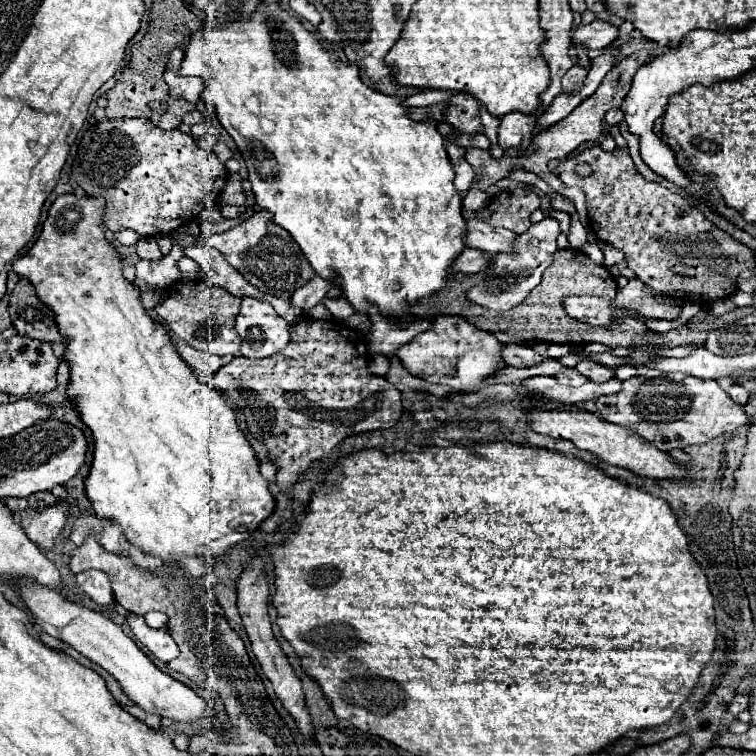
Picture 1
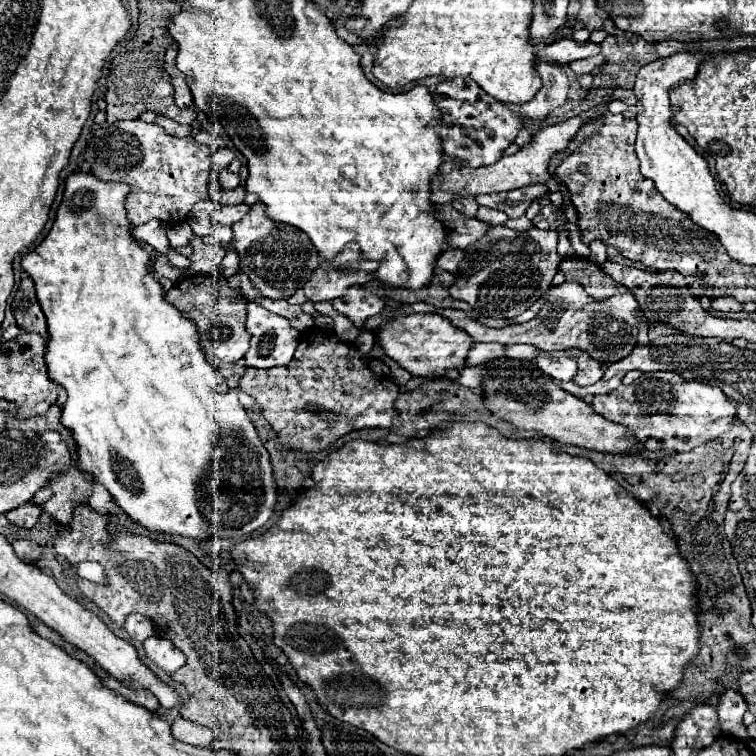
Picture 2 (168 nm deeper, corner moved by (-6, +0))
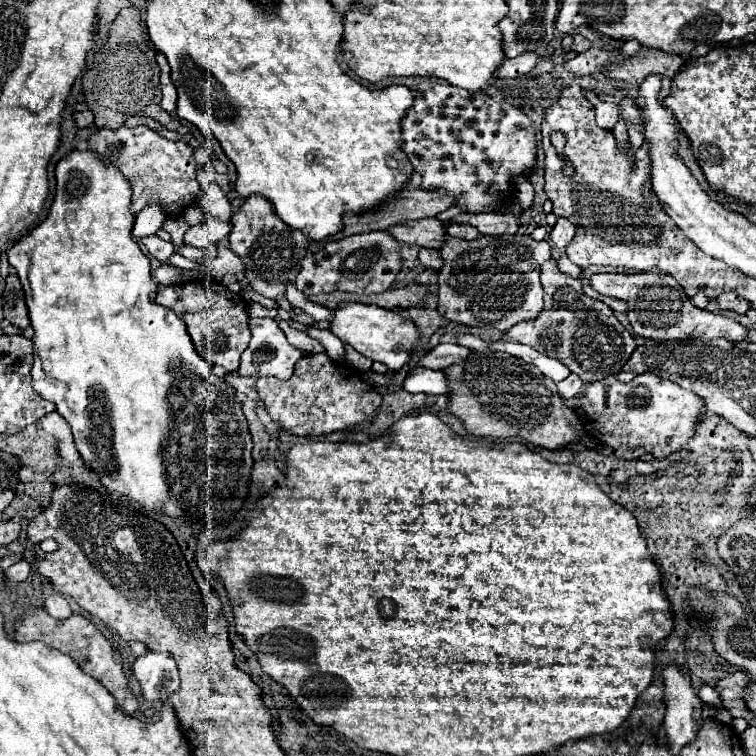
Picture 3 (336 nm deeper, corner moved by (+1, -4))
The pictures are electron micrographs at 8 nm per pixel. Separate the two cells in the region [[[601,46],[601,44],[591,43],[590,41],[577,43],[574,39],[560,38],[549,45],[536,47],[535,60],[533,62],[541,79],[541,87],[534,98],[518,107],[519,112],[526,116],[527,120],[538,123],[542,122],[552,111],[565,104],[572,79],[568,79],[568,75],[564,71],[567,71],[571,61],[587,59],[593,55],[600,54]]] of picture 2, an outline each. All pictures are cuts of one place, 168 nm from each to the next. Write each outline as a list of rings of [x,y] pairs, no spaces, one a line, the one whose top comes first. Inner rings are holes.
[[[560,38],[549,45],[536,47],[533,62],[535,66],[543,62],[552,62],[568,68],[571,61],[600,54],[601,46],[590,41],[577,43],[574,39]]]
[[[552,62],[535,66],[541,79],[541,87],[528,103],[518,107],[519,112],[531,122],[542,122],[552,111],[567,101],[567,93],[572,79],[564,73],[567,68]]]

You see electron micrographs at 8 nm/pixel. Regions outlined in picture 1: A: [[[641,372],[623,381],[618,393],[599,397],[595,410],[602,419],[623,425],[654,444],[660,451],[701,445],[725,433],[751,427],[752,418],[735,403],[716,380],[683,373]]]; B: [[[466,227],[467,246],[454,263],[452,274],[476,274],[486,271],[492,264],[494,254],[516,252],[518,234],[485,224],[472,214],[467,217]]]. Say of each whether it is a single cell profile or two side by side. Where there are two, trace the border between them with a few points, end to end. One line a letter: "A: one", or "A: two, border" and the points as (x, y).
A: one
B: two, border (467, 246), (478, 248), (492, 256)

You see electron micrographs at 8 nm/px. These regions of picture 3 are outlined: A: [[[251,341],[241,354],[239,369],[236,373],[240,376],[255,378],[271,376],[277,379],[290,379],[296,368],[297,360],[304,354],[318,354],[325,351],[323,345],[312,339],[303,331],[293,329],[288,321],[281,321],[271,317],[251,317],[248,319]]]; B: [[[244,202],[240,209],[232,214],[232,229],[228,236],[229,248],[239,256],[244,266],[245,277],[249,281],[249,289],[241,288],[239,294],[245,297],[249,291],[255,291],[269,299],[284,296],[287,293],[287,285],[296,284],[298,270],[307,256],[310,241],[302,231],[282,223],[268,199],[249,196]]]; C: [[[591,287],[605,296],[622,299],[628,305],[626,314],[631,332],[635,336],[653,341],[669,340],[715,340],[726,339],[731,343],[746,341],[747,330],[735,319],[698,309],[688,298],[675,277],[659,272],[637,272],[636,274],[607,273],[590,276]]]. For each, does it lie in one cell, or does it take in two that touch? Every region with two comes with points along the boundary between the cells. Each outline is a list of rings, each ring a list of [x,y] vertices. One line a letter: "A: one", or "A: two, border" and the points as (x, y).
A: two, border (278, 319), (277, 324), (285, 334), (285, 337), (304, 353)
B: one
C: one

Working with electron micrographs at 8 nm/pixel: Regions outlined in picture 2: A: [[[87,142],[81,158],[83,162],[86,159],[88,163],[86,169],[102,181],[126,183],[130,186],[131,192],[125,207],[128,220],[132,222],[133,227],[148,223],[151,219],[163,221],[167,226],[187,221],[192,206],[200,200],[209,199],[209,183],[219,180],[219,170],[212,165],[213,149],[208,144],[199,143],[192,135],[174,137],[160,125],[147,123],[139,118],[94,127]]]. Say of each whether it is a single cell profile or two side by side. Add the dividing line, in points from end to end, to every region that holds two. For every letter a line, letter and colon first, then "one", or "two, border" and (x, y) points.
A: one

